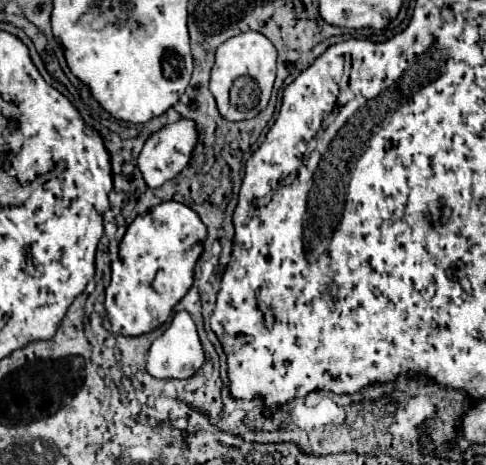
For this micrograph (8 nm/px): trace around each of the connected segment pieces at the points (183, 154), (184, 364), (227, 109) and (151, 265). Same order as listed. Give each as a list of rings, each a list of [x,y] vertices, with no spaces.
[[[181,117],[177,123],[161,127],[159,131],[152,134],[138,156],[138,167],[146,185],[161,187],[163,183],[171,181],[175,175],[179,175],[189,163],[195,143],[197,143],[197,125],[193,119],[185,119],[185,117]]]
[[[179,311],[175,313],[169,329],[153,341],[147,355],[147,371],[159,379],[187,379],[203,365],[203,361],[205,361],[205,353],[197,335],[195,321],[187,311]]]
[[[257,31],[231,37],[217,49],[215,65],[211,69],[209,89],[217,101],[219,113],[227,121],[251,119],[267,107],[275,81],[275,59],[277,59],[277,51],[273,43]]]
[[[165,201],[147,211],[145,215],[135,217],[135,221],[127,227],[125,237],[119,245],[119,259],[123,267],[111,267],[111,285],[105,295],[105,311],[115,335],[143,335],[159,325],[163,325],[173,307],[185,297],[193,283],[193,267],[203,251],[203,241],[207,239],[207,227],[199,219],[199,215],[183,203]]]

